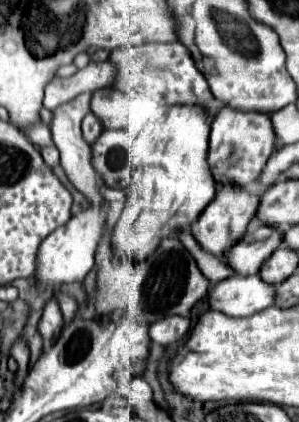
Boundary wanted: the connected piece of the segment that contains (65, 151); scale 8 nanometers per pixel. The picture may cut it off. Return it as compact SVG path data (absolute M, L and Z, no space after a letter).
M79 94L77 98L73 98L73 100L57 106L53 110L53 120L51 120L49 128L51 128L51 134L53 134L53 142L55 142L55 146L61 152L61 166L67 172L69 180L73 182L73 186L81 194L85 194L89 198L91 204L99 204L99 202L103 202L103 198L97 192L97 188L101 186L101 180L97 178L97 174L93 174L93 166L89 164L91 146L85 144L83 138L81 138L81 120L89 112L89 102L91 102L91 94Z

